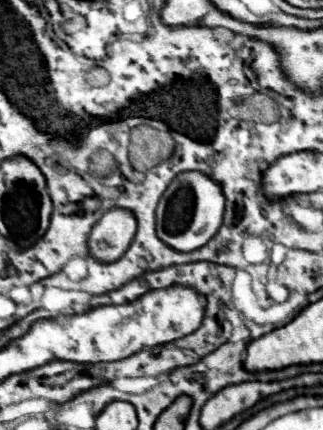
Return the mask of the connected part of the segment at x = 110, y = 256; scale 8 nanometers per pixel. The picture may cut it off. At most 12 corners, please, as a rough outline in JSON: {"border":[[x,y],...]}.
{"border":[[108,210],[90,232],[90,256],[116,262],[128,250],[136,220]]}

